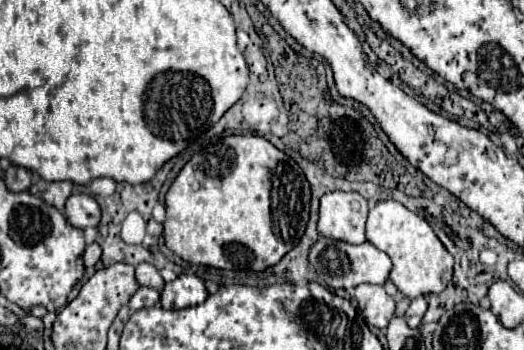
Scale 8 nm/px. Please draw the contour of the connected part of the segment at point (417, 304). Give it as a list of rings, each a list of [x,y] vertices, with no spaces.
[[[418,296],[418,298],[414,298],[410,302],[410,306],[408,306],[406,314],[404,314],[404,318],[406,318],[406,322],[408,322],[410,328],[418,328],[420,320],[422,320],[422,316],[426,312],[426,308],[428,308],[428,302],[426,302],[424,296]]]

